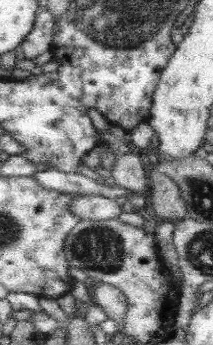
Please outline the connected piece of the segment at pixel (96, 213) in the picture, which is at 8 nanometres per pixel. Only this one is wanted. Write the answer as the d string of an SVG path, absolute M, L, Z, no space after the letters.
M82 194L71 202L70 209L82 219L113 219L123 213L122 205L102 195Z

